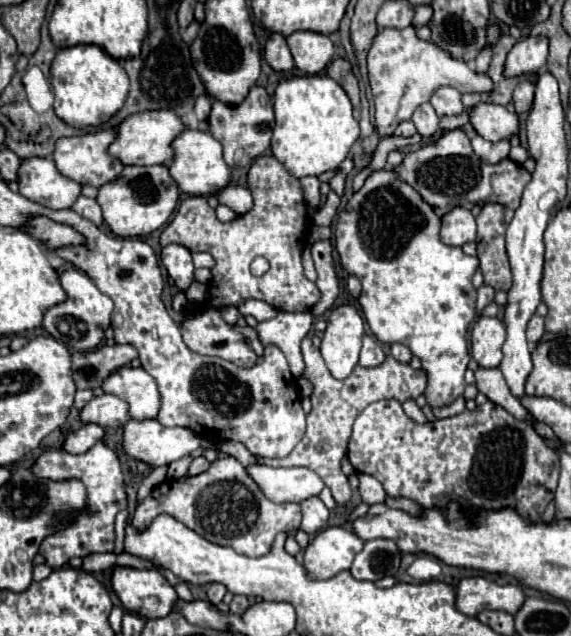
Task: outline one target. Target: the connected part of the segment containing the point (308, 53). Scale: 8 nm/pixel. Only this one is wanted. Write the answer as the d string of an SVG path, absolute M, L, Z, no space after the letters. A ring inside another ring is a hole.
M293 32L287 36L287 44L295 66L307 74L323 72L335 52L329 36L317 32Z

